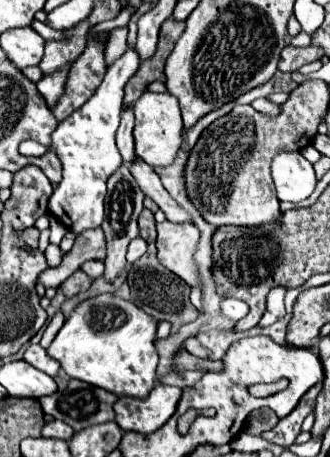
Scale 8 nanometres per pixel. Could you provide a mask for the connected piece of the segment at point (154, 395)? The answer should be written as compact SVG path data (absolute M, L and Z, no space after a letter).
M157 382L155 390L145 400L119 398L113 406L115 422L121 430L151 434L171 418L179 396L181 388Z

